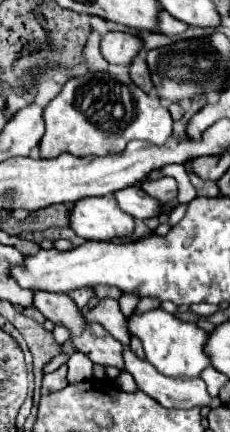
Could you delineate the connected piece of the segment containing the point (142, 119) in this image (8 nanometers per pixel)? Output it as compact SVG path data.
M87 73L69 79L61 93L51 99L43 111L45 135L41 139L41 155L45 159L71 153L75 157L111 155L123 151L127 141L141 139L151 145L165 145L173 131L169 109L159 97L151 99L133 83L129 73Z

